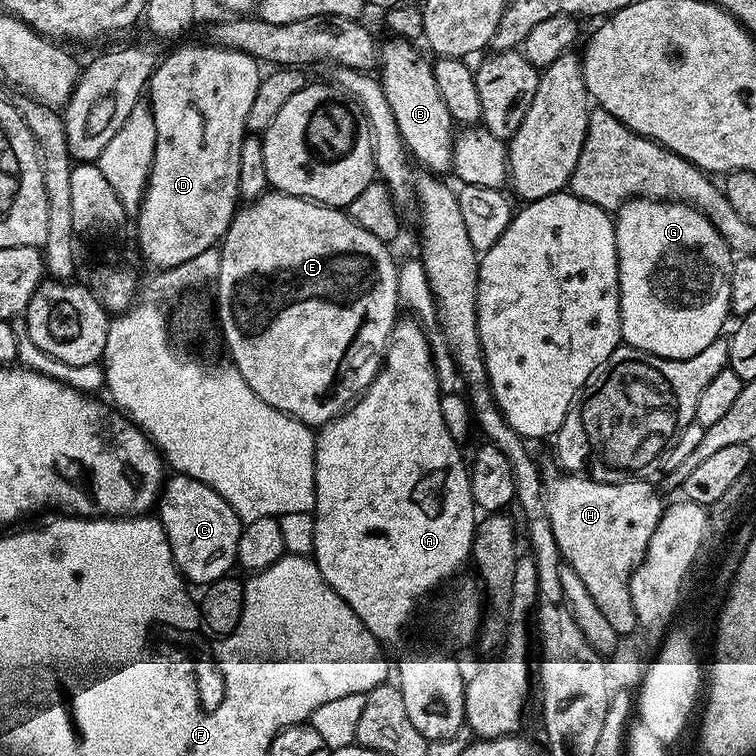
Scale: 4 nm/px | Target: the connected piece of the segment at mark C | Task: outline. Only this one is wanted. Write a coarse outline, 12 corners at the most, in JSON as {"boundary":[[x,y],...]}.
{"boundary":[[169,475],[158,519],[189,585],[233,571],[242,521],[210,486]]}

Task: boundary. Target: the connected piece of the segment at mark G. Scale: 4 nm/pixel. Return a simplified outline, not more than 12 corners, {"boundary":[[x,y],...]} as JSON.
{"boundary":[[690,204],[615,213],[620,335],[721,339],[734,253]]}

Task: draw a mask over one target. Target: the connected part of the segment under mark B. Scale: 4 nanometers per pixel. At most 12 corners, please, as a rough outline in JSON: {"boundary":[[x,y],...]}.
{"boundary":[[380,44],[378,79],[407,154],[452,166],[454,121],[429,57]]}

